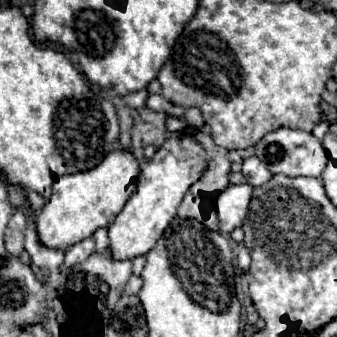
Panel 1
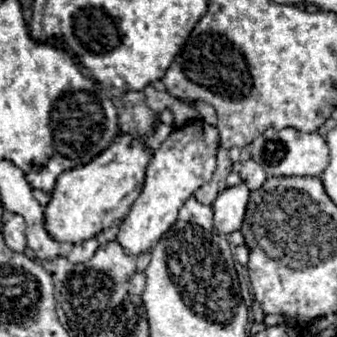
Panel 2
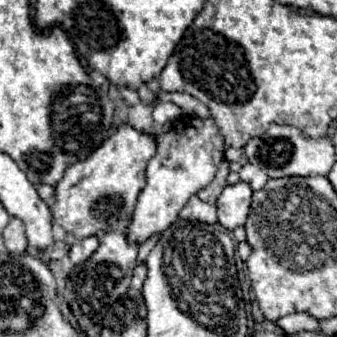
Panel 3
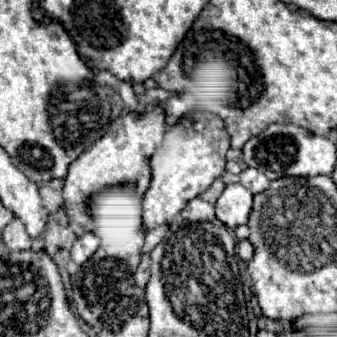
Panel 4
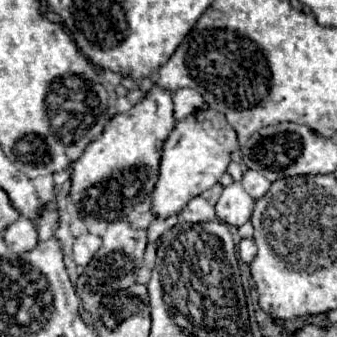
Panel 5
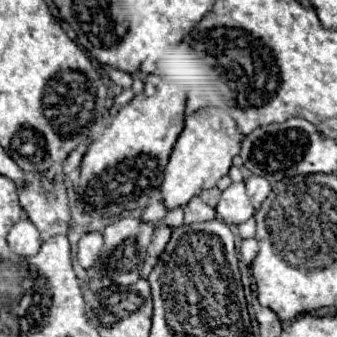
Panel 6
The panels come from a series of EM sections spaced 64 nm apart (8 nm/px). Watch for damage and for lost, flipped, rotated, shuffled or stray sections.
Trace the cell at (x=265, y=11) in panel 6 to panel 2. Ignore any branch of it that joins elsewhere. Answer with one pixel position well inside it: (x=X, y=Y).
(x=261, y=64)

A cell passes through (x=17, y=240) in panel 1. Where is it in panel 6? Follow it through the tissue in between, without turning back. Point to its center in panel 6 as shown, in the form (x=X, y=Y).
(x=24, y=239)

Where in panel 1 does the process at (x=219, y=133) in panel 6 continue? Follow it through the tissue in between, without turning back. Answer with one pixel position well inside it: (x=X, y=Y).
(x=162, y=183)

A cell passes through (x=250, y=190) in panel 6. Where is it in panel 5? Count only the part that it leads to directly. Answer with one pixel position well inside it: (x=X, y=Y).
(x=256, y=186)

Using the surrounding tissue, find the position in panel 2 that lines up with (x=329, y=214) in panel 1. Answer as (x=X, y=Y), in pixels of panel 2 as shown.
(x=326, y=215)

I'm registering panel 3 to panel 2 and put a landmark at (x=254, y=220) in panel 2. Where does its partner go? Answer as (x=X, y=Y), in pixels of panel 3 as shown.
(x=257, y=217)

